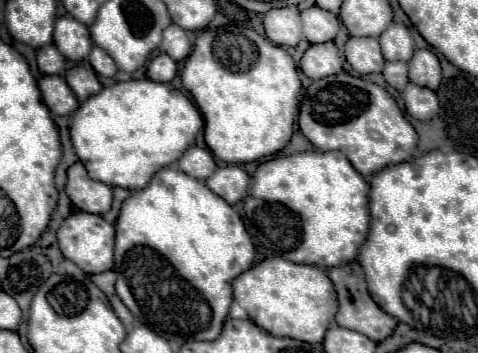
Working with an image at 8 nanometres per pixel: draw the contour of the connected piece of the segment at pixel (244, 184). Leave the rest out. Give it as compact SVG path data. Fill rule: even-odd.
M224 165L214 171L212 177L206 179L206 185L218 193L226 203L234 205L240 199L248 195L250 189L250 177L248 173L238 165Z

